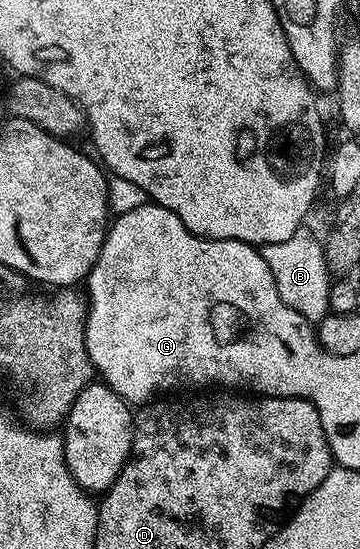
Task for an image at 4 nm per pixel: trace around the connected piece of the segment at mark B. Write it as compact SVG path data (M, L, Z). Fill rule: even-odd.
M301 228L289 236L289 240L281 240L277 244L262 247L261 253L265 264L269 264L269 272L273 272L273 280L277 284L277 292L289 308L301 312L312 324L317 324L325 315L331 313L329 304L329 288L333 276L327 269L324 243L313 231Z

